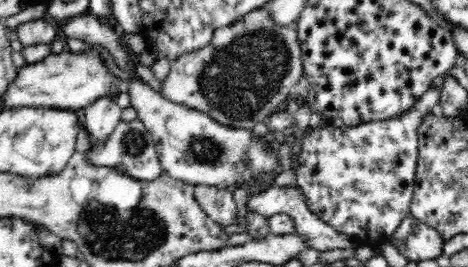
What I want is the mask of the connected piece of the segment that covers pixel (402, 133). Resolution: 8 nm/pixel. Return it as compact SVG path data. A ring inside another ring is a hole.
M442 85L430 86L414 105L396 117L354 126L334 128L327 125L306 130L298 160L296 185L301 187L312 213L334 229L350 235L359 246L374 248L390 241L400 223L409 216L419 155L418 129L426 115L436 112L441 95Z

